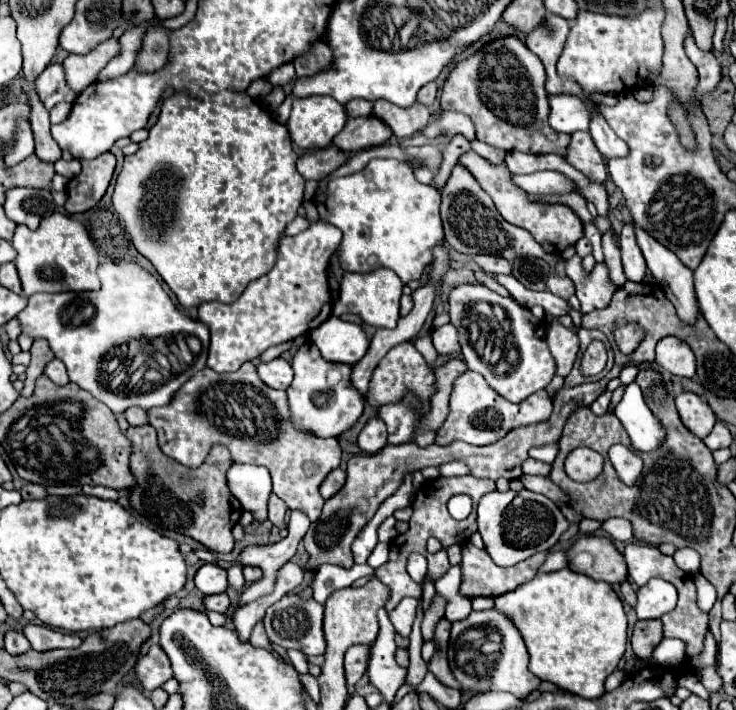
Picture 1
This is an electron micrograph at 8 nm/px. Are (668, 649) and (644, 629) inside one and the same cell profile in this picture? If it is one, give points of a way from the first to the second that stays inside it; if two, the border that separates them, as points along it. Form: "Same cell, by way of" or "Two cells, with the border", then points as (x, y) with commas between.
Two cells, with the border (653, 665), (651, 659), (653, 650), (661, 643), (661, 640), (664, 640), (664, 638)

